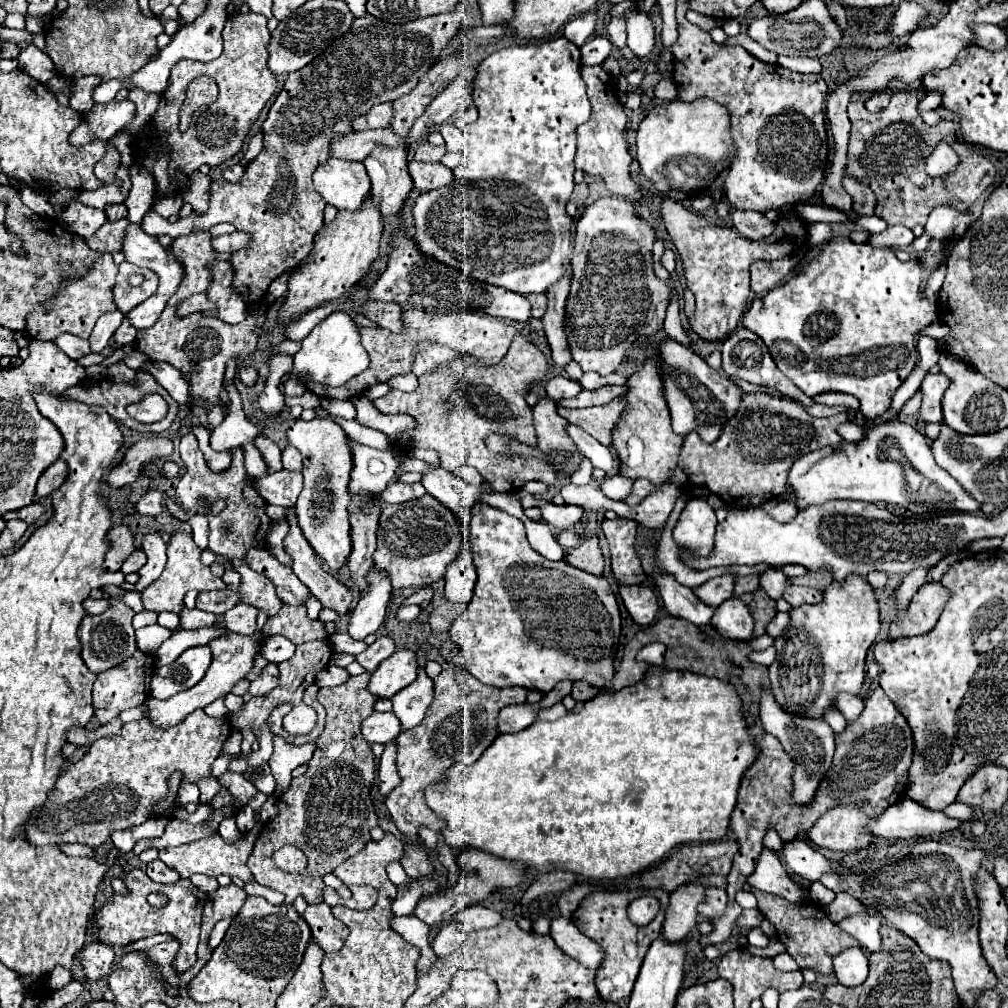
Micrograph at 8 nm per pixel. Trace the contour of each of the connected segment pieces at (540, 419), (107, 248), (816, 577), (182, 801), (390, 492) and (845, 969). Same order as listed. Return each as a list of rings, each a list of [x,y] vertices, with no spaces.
[[[542,398],[536,406],[534,406],[534,426],[536,426],[536,436],[538,436],[538,446],[544,452],[550,452],[554,448],[562,448],[566,452],[572,454],[572,460],[562,464],[562,468],[558,468],[560,474],[570,476],[574,470],[578,470],[580,460],[584,458],[578,448],[574,446],[574,442],[570,440],[570,436],[566,434],[566,424],[568,420],[564,420],[558,412],[556,412],[556,404],[548,398]]]
[[[116,220],[116,222],[106,222],[104,228],[100,228],[96,234],[86,238],[84,242],[90,246],[90,250],[96,252],[116,252],[122,248],[122,236],[128,226],[128,220]]]
[[[808,570],[804,576],[798,578],[790,578],[790,584],[802,584],[802,586],[812,586],[816,590],[824,590],[828,584],[832,582],[830,574],[826,574],[826,570]]]
[[[182,782],[182,786],[178,788],[176,804],[178,804],[178,806],[186,806],[188,802],[198,802],[198,800],[200,800],[198,786],[192,784],[192,782]]]
[[[392,482],[392,484],[382,492],[382,500],[388,502],[388,504],[402,504],[402,502],[420,498],[420,496],[424,496],[424,494],[426,494],[426,490],[424,490],[424,486],[422,486],[420,482],[418,482],[418,484]]]
[[[848,948],[834,956],[834,974],[844,986],[860,986],[868,976],[868,958],[862,948]]]

